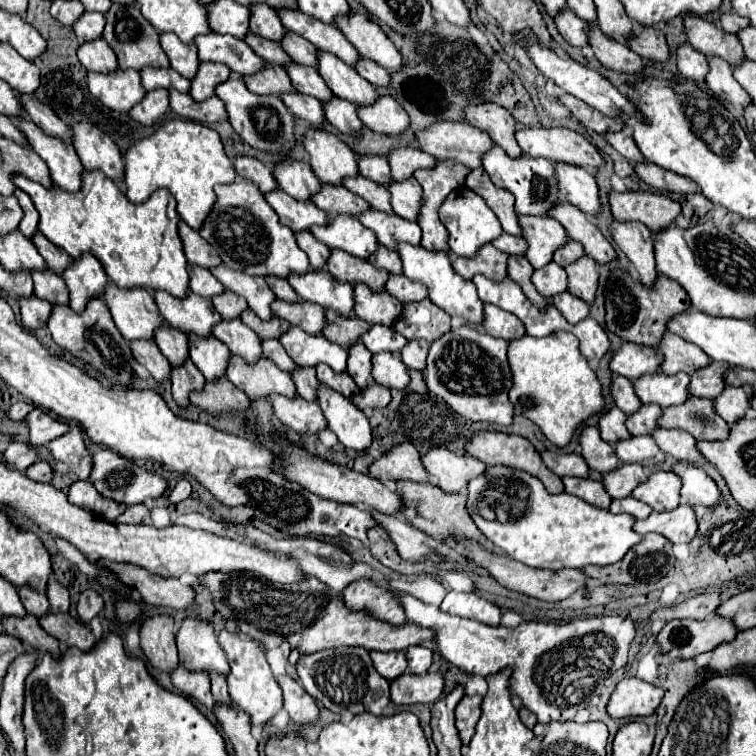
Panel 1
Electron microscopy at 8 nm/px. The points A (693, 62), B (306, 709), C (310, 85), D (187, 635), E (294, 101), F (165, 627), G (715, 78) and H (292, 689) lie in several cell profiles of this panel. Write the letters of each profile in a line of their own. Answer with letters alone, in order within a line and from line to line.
A
B H
C
D
E
F
G

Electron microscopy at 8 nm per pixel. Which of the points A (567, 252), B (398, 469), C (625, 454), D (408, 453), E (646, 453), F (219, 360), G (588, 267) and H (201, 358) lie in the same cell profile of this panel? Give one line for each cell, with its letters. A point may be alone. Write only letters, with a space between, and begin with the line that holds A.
A
B D
C E
F H
G

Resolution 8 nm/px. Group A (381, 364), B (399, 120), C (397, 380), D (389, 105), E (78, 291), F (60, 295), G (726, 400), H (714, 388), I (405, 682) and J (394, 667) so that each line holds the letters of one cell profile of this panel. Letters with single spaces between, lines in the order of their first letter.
A C
B D
E
F
G
H
I
J

